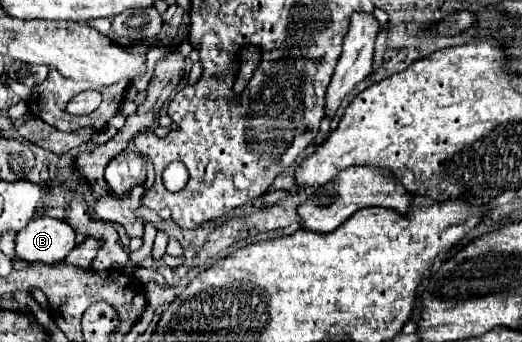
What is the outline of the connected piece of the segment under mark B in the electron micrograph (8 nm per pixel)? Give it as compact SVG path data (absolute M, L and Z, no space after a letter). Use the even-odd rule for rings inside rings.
M36 217L16 235L16 255L24 261L52 265L74 249L74 237L76 233L64 221Z

